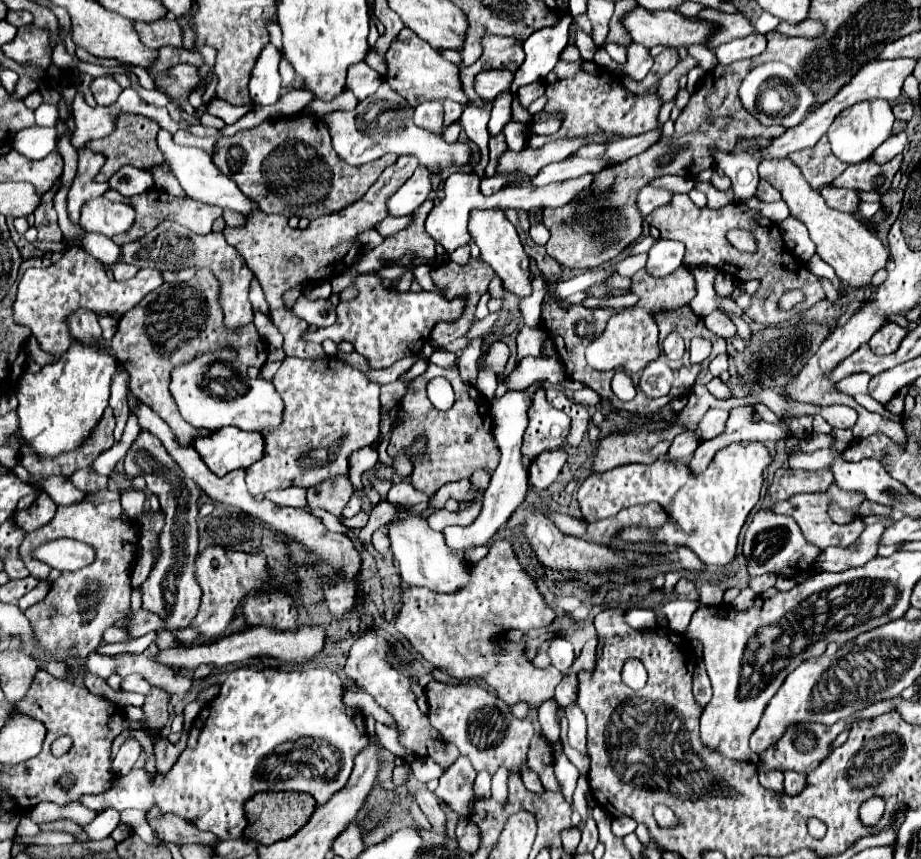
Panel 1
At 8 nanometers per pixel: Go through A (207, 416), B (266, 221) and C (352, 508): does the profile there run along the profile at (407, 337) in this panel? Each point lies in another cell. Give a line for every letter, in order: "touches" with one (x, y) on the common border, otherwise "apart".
A: apart
B: touches (309, 340)
C: apart

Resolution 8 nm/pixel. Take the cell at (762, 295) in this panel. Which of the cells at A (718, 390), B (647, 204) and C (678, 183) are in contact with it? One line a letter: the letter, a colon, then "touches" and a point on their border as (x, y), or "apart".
A: apart
B: touches (658, 207)
C: touches (680, 192)

